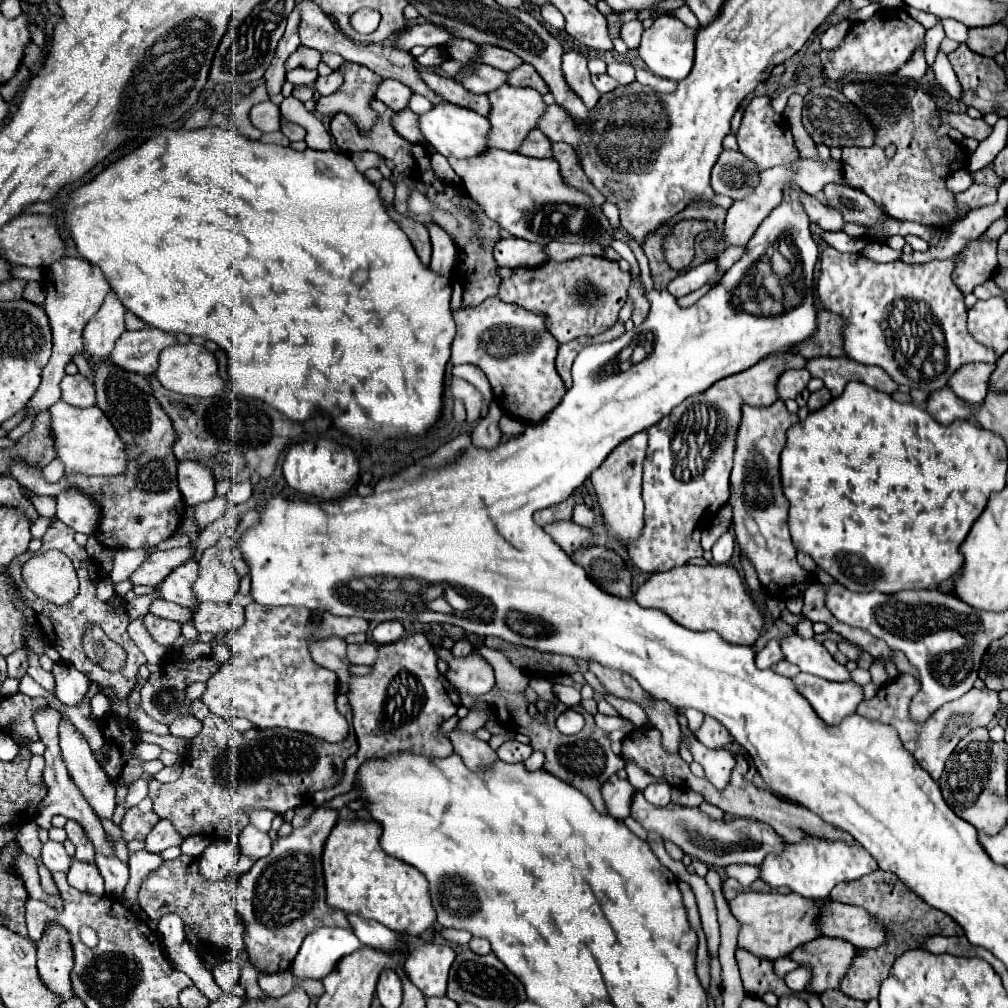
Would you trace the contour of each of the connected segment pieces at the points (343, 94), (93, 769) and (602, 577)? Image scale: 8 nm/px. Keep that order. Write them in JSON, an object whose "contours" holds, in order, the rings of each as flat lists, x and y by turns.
{"contours":[[[345,61,339,71,343,73,343,85,317,101,317,111,323,115,335,115,335,113,347,113,351,119,357,119,365,107,371,107,371,99,375,97,377,85,383,81,381,75,373,73,371,69]],[[59,723,59,739,61,739,63,761,67,763,67,769,69,769,69,775,73,779,73,783,79,787,79,791,83,793,83,797,89,801,89,805,93,807,93,811,99,817,111,819,113,817,113,809,115,809,115,783,99,767,97,759,91,753,91,747,89,747,87,739,71,723]],[[593,545,577,549,571,559,581,565,603,591,619,597,631,597,631,573,613,549]]]}

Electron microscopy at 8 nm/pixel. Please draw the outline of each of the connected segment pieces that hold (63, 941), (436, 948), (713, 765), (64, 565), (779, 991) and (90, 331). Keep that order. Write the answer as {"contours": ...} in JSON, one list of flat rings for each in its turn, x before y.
{"contours":[[[49,923,45,939,41,939,41,943,37,943,37,969,39,969,39,975,41,975,43,983,53,993,57,993,63,999,73,997,71,995,71,979,69,979,69,973,73,969,73,949,71,949,69,933,59,923]],[[423,943,409,955,405,963,407,977,427,995,443,997,447,991,447,973,455,959,455,951,449,945]],[[677,713,677,721,681,725,681,733,685,735,685,743,693,755,693,759,705,769,705,775,707,779,717,787,717,789,725,789,729,785,729,777,731,777,731,771,737,763,735,755,731,751,717,751,717,749,709,749,705,747,703,743,697,741,697,737,689,731,687,727,687,717]],[[47,551,31,557,23,565,23,579,37,597,55,605,69,603,79,591,73,563,61,551]],[[737,949,737,963,741,971,741,981,749,995,761,997,767,991,773,991,777,997,781,997,781,995,791,993,785,981,775,975,773,961,757,959,757,955,749,955,749,951]],[[109,291,101,309,91,317,87,327,83,329,83,345,85,353,93,359,103,359,111,355,115,341,125,331,125,307,119,297]]]}

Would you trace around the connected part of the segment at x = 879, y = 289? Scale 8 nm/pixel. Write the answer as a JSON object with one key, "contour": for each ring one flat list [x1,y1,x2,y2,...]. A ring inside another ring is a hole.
{"contour":[[827,247,821,251,817,297,825,309,847,319,843,331,847,357,863,365,877,365,885,369,899,385,933,393,943,389,947,379,961,365,997,361,995,353,989,347,977,343,965,329,967,307,963,305,963,293,951,279,953,267,955,257,947,261,931,261,925,265,907,265,901,261,875,263,859,257,857,253,839,253,833,247],[883,325,895,325,895,333,887,333,887,327,883,331],[885,335,889,335,889,343,893,343,893,347,887,343],[905,359,909,359,909,367,913,367,913,371,899,365,905,363]]}

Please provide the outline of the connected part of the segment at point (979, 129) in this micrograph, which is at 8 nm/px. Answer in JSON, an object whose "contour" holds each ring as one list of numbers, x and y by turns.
{"contour":[[937,111,941,123,949,123,953,129,959,129,965,137,973,137,977,141,983,141,991,135,993,127,987,125,983,119,971,119,965,113,949,113,949,111]]}

